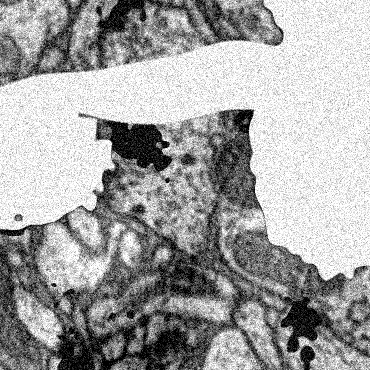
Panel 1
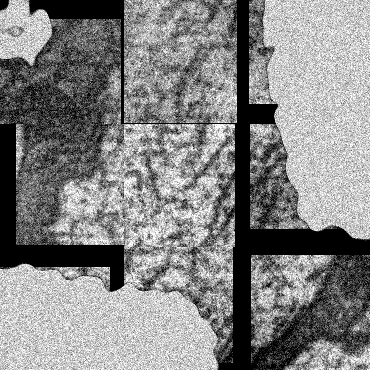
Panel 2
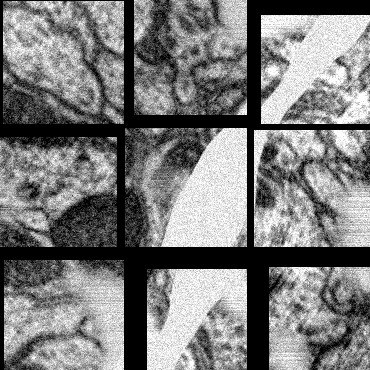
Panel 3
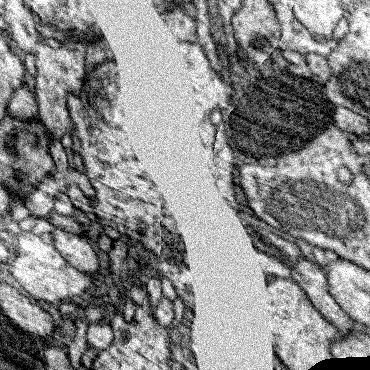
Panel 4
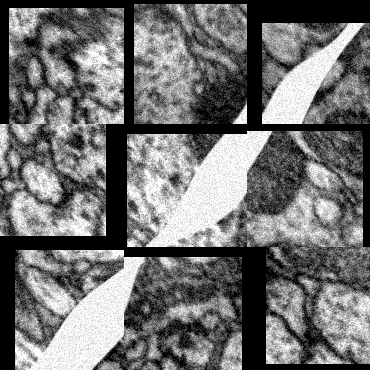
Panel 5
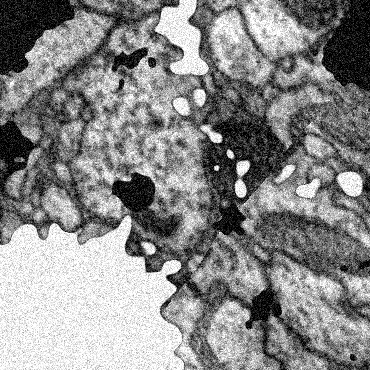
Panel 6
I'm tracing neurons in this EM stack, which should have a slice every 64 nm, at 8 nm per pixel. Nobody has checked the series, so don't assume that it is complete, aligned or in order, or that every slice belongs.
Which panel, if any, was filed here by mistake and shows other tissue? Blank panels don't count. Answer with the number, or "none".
2

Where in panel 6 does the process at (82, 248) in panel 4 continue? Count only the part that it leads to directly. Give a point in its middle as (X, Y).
(55, 201)

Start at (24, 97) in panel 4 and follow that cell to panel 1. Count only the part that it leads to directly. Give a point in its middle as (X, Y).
(51, 61)

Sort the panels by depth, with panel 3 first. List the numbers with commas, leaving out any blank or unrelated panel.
3, 6, 5, 1, 4

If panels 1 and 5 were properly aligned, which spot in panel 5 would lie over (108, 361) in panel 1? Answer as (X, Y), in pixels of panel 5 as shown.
(133, 363)

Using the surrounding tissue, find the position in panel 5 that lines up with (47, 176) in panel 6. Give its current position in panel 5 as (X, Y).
(16, 141)

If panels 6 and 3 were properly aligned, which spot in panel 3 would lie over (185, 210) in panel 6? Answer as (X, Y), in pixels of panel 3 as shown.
(164, 171)

